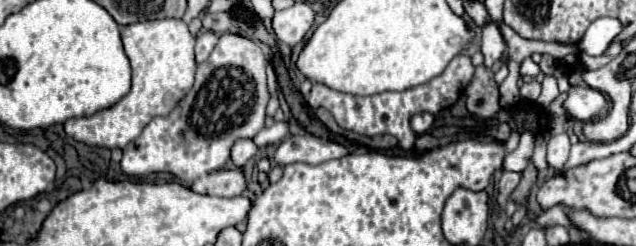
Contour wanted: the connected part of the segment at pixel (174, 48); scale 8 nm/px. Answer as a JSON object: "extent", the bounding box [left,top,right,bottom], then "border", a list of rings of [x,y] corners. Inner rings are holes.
{"extent":[65,20,195,148],"border":[[[149,20],[125,26],[121,32],[125,54],[133,68],[131,92],[115,106],[87,118],[71,118],[65,122],[65,134],[77,142],[101,148],[125,148],[141,134],[155,116],[169,116],[181,98],[191,90],[195,76],[195,36],[183,20]]]}

